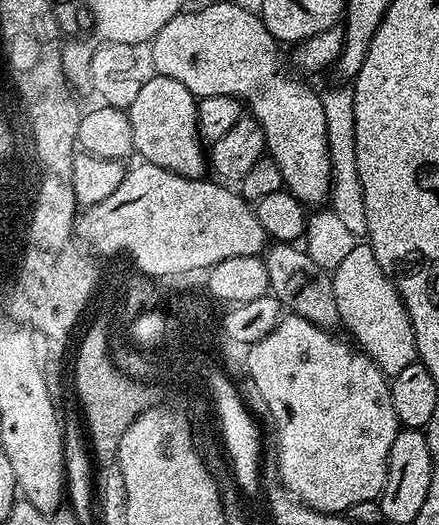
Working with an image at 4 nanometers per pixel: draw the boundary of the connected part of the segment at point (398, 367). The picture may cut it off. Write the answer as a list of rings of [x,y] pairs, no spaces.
[[[357,242],[340,265],[332,271],[331,276],[341,326],[348,329],[349,333],[347,332],[347,334],[357,343],[365,355],[370,356],[375,361],[380,371],[391,377],[400,373],[407,365],[414,363],[418,356],[412,322],[404,302],[401,301],[397,292],[395,282],[378,264],[372,247],[367,242]]]

